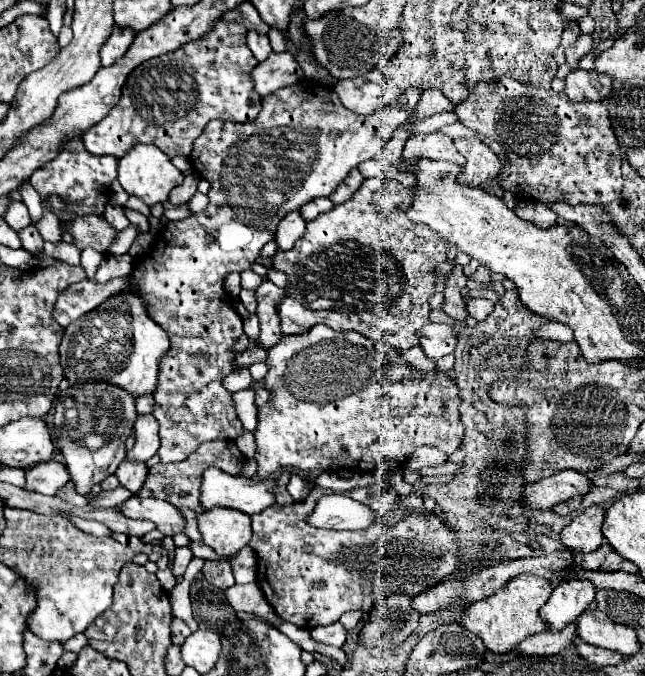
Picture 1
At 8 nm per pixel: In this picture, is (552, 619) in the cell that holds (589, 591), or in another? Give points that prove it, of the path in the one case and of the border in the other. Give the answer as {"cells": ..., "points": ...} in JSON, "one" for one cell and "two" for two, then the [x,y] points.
{"cells":"one","points":[[575,609]]}

